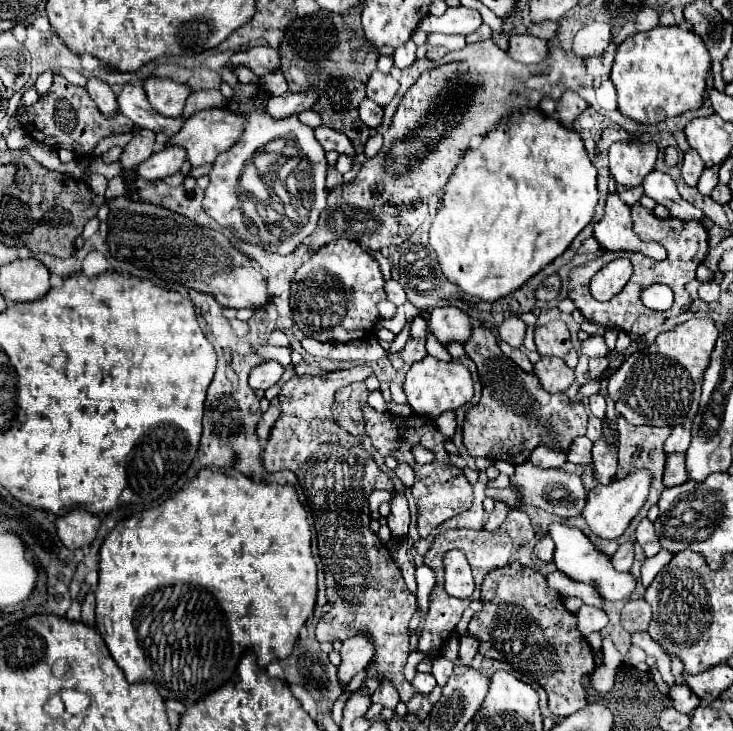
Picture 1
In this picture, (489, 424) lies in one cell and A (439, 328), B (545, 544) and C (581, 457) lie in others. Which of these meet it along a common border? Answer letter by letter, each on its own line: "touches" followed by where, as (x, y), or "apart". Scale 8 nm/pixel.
A: touches (469, 336)
B: apart
C: touches (572, 439)

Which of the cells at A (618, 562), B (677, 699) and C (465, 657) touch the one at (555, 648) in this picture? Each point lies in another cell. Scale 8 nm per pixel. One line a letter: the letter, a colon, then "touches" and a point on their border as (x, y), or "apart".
A: apart
B: apart
C: touches (476, 640)

